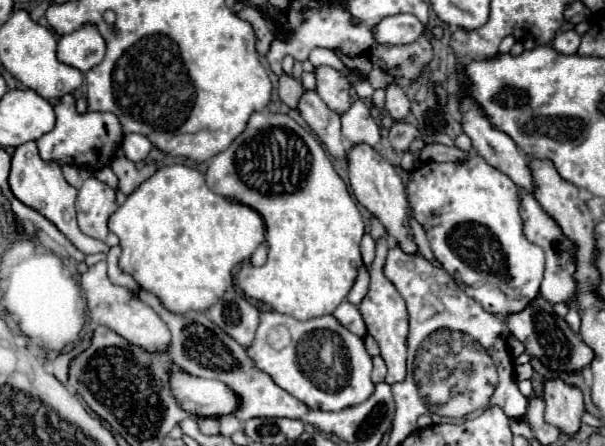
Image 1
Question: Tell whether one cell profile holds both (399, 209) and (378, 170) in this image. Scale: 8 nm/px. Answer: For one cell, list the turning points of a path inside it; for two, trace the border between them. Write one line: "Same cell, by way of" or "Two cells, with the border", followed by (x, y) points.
Same cell, by way of (387, 199)

